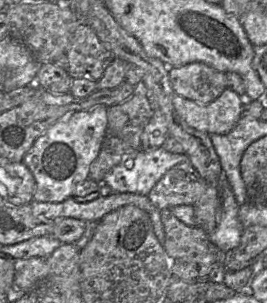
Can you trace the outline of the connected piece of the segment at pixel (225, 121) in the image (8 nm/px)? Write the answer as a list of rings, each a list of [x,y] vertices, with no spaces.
[[[226,88],[211,103],[199,104],[177,94],[173,106],[177,114],[192,128],[207,134],[227,134],[241,116],[245,99]]]

